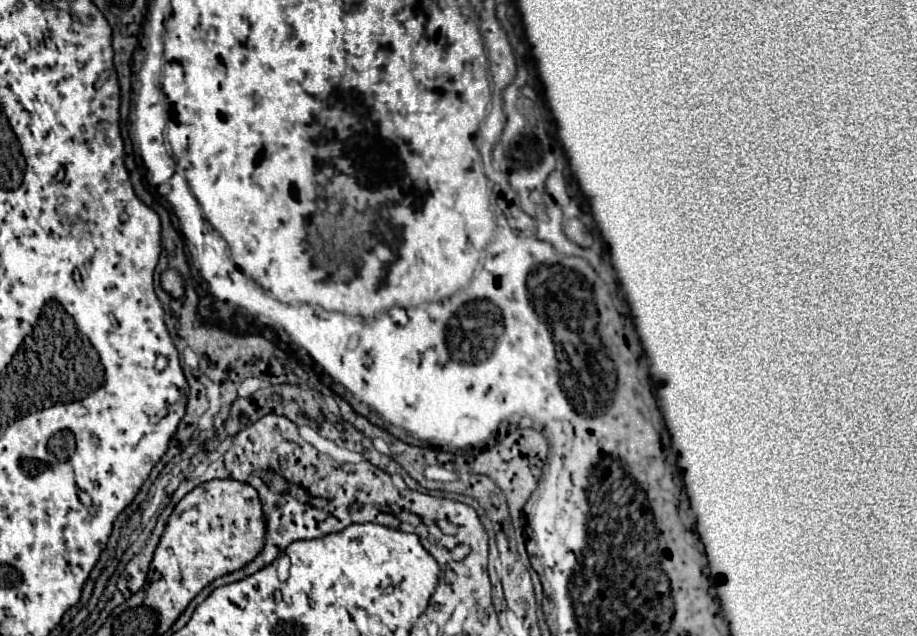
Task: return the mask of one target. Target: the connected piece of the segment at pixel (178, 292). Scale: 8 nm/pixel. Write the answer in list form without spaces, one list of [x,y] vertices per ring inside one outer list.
[[[167,269],[161,273],[161,287],[163,291],[173,297],[173,299],[179,299],[183,297],[185,293],[185,283],[183,283],[183,275],[175,269]]]

